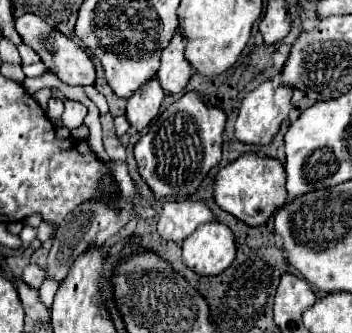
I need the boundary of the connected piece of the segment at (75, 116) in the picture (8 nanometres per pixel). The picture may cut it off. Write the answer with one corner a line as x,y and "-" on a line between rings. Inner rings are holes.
66,101
66,107
64,107
64,113
62,113
62,125
68,127
70,131
72,129
78,129
86,117
88,109
78,103
78,101

